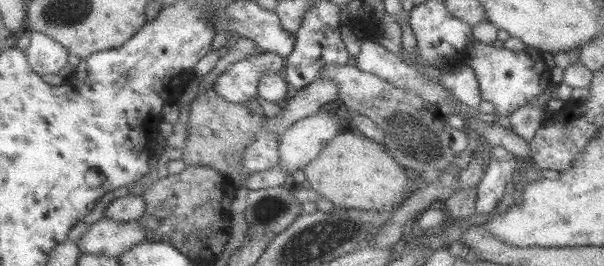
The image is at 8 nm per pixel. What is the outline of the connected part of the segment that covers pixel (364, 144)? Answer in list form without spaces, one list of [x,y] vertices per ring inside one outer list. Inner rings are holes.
[[[344,130],[327,141],[324,149],[307,166],[303,166],[302,171],[311,189],[338,208],[362,209],[363,211],[383,208],[395,210],[407,199],[404,195],[404,183],[409,173],[393,159],[392,155],[388,154],[383,143],[375,143],[354,131]]]

